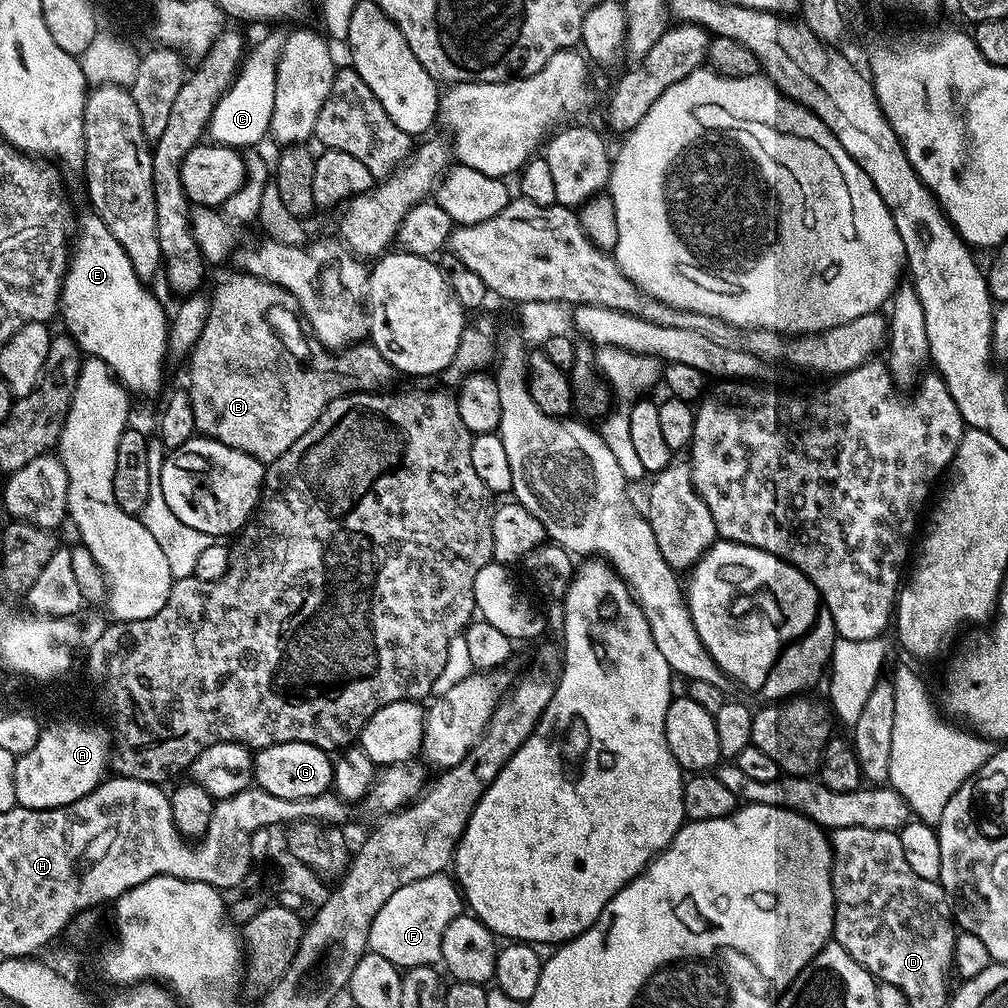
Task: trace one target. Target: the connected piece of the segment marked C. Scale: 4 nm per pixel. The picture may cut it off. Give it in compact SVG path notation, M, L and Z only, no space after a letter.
M268 32L256 45L251 45L250 51L245 55L244 62L235 80L232 81L224 96L214 106L212 117L208 123L207 139L214 144L227 144L229 146L241 146L240 144L252 144L248 146L256 146L263 136L269 135L268 127L270 126L270 118L274 114L274 86L276 85L276 67L278 66L278 58L282 54L282 46L286 46L286 38L288 32Z

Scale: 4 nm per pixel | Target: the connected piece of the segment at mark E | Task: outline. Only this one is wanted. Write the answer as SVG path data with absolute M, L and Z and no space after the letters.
M81 223L70 252L68 273L64 275L64 285L60 291L59 315L64 316L67 335L75 340L81 353L106 362L116 379L126 388L132 384L132 376L156 376L156 364L166 364L168 353L168 327L170 316L164 313L162 305L156 301L149 285L134 274L126 250L115 246L92 248L92 228Z

